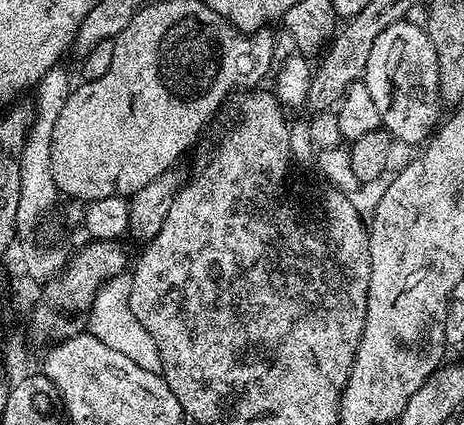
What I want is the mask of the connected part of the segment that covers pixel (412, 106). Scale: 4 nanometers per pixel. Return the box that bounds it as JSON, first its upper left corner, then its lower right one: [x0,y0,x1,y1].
[361,19,441,145]

